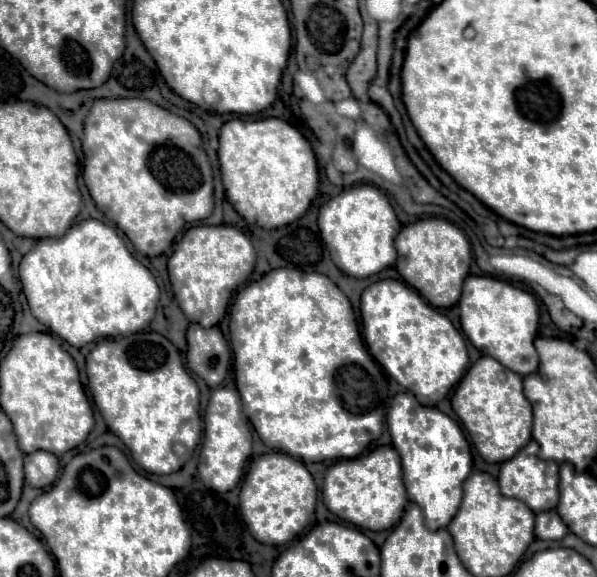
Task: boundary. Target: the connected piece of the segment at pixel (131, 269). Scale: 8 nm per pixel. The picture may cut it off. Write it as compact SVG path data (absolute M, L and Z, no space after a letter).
M94 218L74 224L62 238L40 240L22 258L18 274L32 316L70 346L86 346L98 338L128 336L148 330L160 298L160 288L152 272L130 254L116 228L110 228L108 224Z

